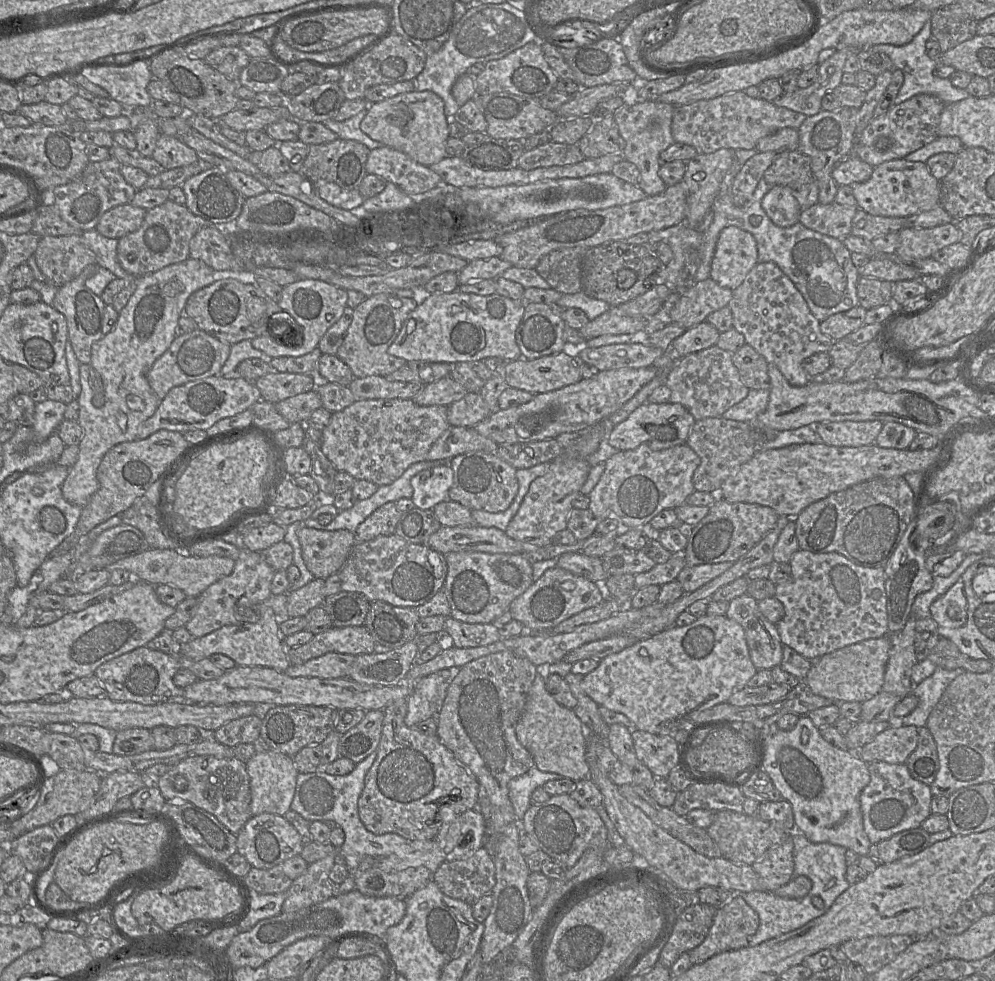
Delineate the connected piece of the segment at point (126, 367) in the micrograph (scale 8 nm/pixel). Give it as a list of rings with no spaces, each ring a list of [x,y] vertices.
[[[192,258],[168,265],[154,273],[136,279],[135,292],[127,305],[119,312],[114,329],[94,342],[91,348],[91,360],[80,365],[81,393],[77,397],[79,404],[78,423],[84,431],[79,446],[76,463],[70,467],[62,485],[62,494],[71,504],[85,507],[90,498],[99,489],[98,467],[105,454],[115,445],[138,440],[138,431],[147,419],[156,412],[160,399],[150,387],[147,373],[154,362],[170,347],[177,336],[179,318],[189,296],[219,279],[219,274],[204,262]]]

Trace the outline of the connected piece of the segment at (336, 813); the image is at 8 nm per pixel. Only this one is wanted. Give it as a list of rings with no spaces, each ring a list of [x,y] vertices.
[[[377,751],[372,752],[364,760],[356,764],[355,769],[342,776],[329,775],[326,772],[298,773],[295,794],[291,810],[299,813],[309,822],[333,821],[344,831],[345,841],[337,848],[338,860],[348,868],[350,875],[336,886],[336,894],[348,893],[355,888],[354,874],[358,872],[358,864],[364,857],[385,857],[398,851],[409,840],[396,833],[376,835],[370,832],[359,817],[358,800],[363,791],[365,776],[377,758]]]

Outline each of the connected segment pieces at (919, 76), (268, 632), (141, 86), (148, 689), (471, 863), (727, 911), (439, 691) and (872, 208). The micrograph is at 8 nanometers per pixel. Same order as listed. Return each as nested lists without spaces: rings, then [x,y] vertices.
[[[931,20],[927,21],[920,32],[906,45],[894,46],[890,44],[878,44],[875,47],[886,53],[892,60],[894,67],[900,69],[904,74],[903,85],[895,99],[895,104],[902,103],[918,94],[930,94],[938,97],[945,104],[959,102],[969,97],[966,89],[957,88],[952,85],[950,79],[940,78],[934,74],[939,63],[939,57],[931,59],[926,54],[926,42],[932,37]]]
[[[268,601],[252,605],[252,611],[259,615],[255,623],[223,626],[205,636],[193,638],[190,642],[180,643],[181,656],[193,660],[208,658],[212,654],[224,654],[230,657],[237,666],[269,667],[285,672],[291,665],[286,651],[286,641],[281,635],[278,619]]]
[[[135,61],[125,66],[91,66],[82,73],[90,82],[100,86],[109,97],[126,109],[150,107],[152,98],[147,85],[153,79],[149,62]]]
[[[142,646],[101,664],[94,675],[103,685],[104,694],[112,701],[154,705],[184,695],[184,688],[173,682],[173,677],[179,669],[179,657]]]
[[[482,847],[468,859],[441,864],[433,873],[432,880],[445,895],[468,904],[474,904],[482,896],[492,894],[496,884],[494,858],[486,848]]]
[[[734,894],[731,900],[717,909],[712,926],[704,941],[691,951],[685,953],[689,953],[692,965],[701,964],[719,953],[748,946],[749,939],[756,933],[758,927],[758,914],[741,896]]]
[[[459,668],[443,669],[422,677],[414,683],[414,689],[407,698],[405,724],[415,726],[429,719],[429,713],[443,705],[448,688]]]
[[[896,159],[883,162],[873,167],[869,180],[851,185],[853,195],[858,203],[858,208],[865,212],[881,217],[909,217],[932,210],[940,202],[940,182],[934,178],[928,167],[923,162],[911,162],[905,159]]]

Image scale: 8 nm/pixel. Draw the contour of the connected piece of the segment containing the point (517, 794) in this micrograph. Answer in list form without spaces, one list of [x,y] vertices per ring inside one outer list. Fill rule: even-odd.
[[[533,766],[525,774],[509,781],[509,798],[520,825],[526,811],[531,806],[531,795],[534,790],[541,788],[548,781],[562,779],[563,777],[559,774],[542,772]]]

